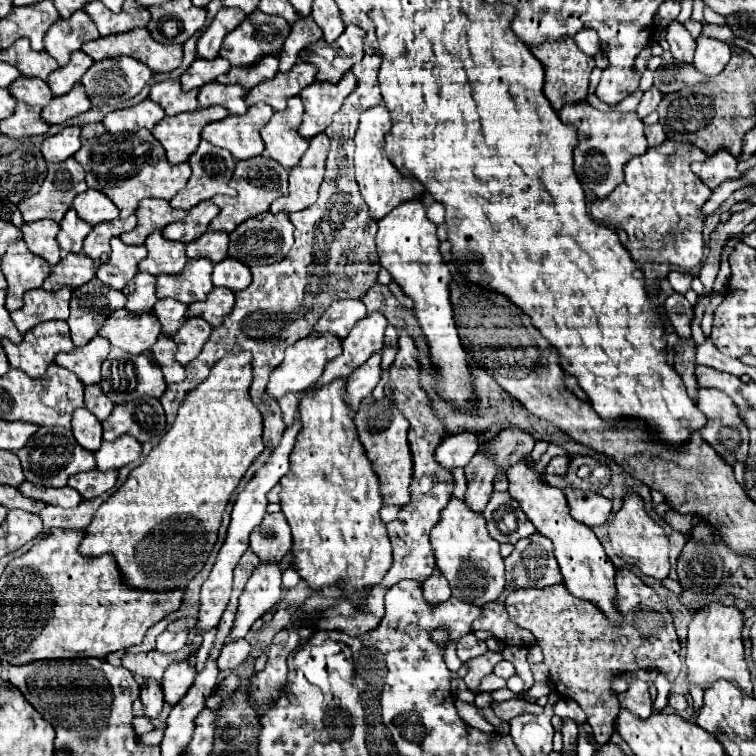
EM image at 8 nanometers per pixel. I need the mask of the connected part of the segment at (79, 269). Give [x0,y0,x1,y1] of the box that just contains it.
[42,253,106,291]

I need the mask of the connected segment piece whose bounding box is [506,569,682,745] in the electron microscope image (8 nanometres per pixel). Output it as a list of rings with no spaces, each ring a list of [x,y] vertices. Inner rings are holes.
[[[630,569],[616,571],[614,605],[622,615],[622,623],[606,621],[608,617],[590,601],[582,601],[568,593],[564,583],[544,589],[518,589],[506,597],[510,621],[530,629],[542,647],[544,663],[550,669],[554,689],[568,699],[574,699],[586,713],[598,745],[608,743],[614,731],[614,719],[620,711],[610,687],[610,677],[652,667],[666,671],[670,681],[680,673],[680,641],[672,625],[672,615],[660,601],[658,593],[644,585]],[[578,603],[584,603],[578,607]]]

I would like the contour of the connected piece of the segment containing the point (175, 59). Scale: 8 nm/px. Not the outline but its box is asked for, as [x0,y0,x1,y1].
[82,29,182,73]

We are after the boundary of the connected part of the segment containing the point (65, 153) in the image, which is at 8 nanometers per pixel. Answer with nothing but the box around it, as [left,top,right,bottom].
[42,127,80,161]

